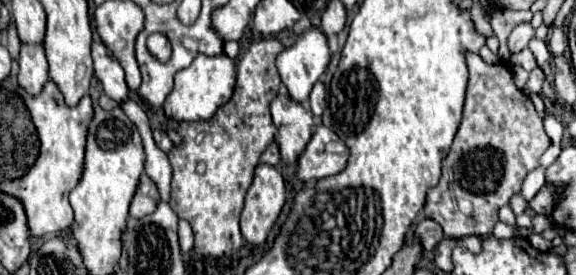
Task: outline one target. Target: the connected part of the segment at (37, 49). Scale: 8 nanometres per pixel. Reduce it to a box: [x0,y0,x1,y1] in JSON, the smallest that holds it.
[18,45,48,95]

